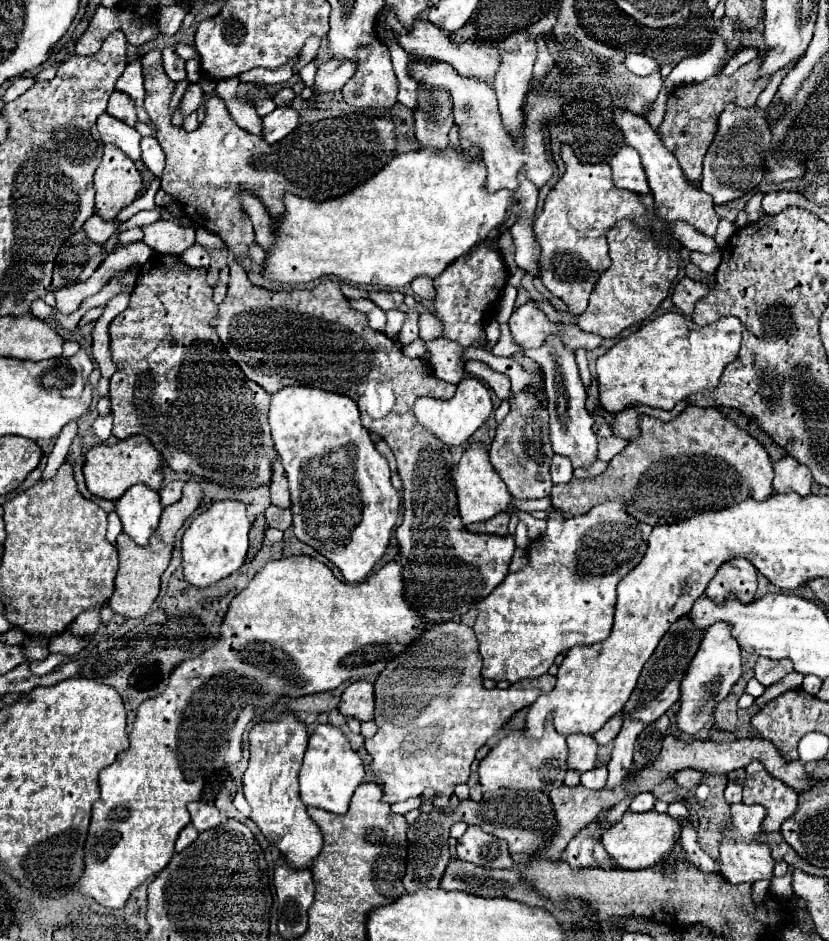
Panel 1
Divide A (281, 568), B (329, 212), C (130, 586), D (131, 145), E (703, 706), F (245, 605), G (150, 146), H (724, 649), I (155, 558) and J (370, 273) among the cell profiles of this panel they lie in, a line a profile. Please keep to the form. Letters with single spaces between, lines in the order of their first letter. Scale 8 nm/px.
A F
B J
C I
D
E H
G

